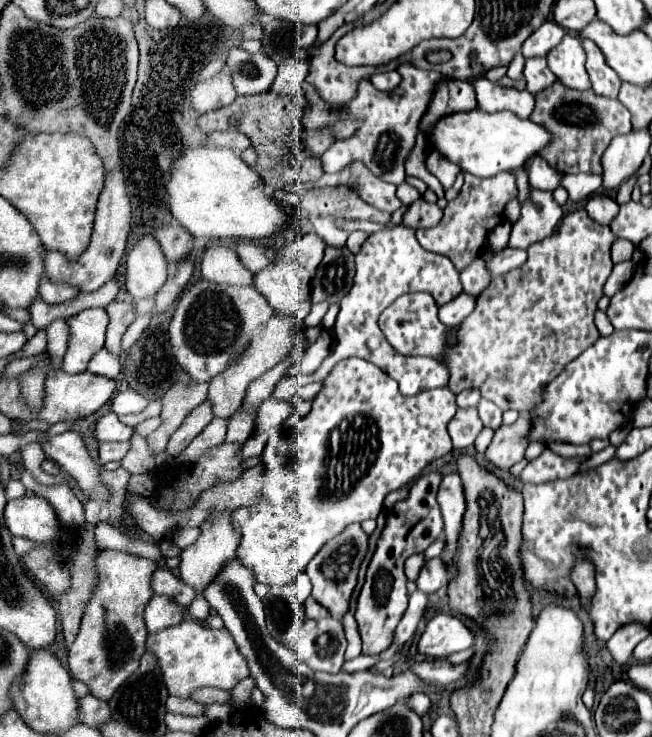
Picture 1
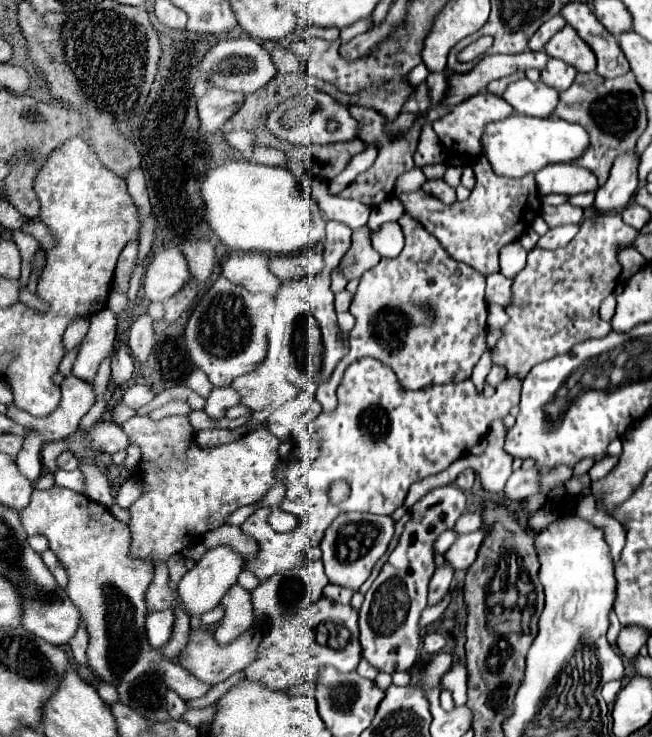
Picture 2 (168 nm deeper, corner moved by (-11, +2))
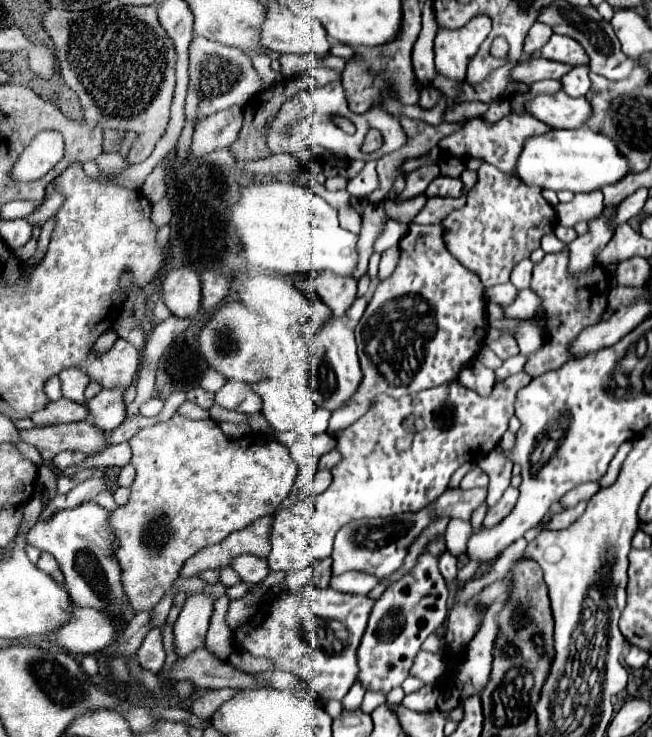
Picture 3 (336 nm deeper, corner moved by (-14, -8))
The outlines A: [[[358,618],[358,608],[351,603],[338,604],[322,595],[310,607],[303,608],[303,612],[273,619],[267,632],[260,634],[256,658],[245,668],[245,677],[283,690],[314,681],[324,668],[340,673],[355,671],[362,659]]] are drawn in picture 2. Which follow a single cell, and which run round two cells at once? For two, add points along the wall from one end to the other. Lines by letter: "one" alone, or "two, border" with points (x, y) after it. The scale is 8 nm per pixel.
A: one

